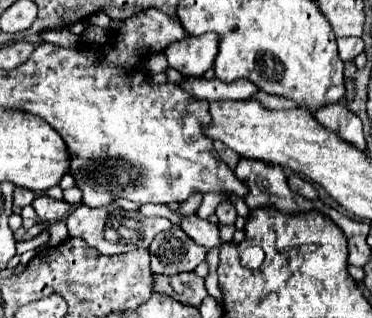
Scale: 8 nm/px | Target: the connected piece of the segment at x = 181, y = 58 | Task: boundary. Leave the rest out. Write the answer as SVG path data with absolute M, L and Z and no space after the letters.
M201 34L201 36L185 36L179 42L167 46L165 56L169 66L181 72L183 76L203 76L209 68L213 68L217 54L217 34Z

